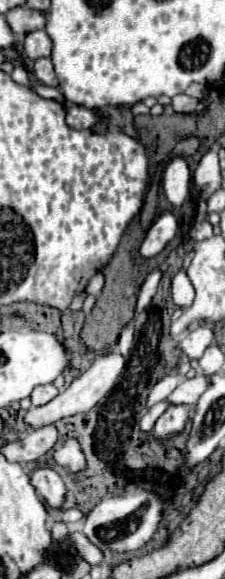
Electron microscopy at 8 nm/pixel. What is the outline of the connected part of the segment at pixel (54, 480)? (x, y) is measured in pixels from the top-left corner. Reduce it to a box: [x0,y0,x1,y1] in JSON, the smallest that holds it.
[30,467,64,507]

